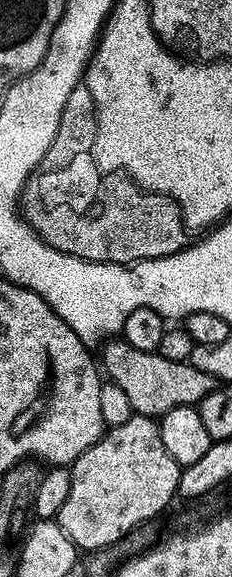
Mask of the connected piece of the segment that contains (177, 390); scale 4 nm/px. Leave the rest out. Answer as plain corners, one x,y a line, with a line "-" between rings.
123,340
107,341
105,346
105,373
108,378
110,373
111,380
122,389
122,394
134,414
145,414
148,418
157,419
177,406
197,407
200,400
204,400
216,389
216,379
200,372
200,368
189,361
173,362
172,359
165,358
162,352
137,351

